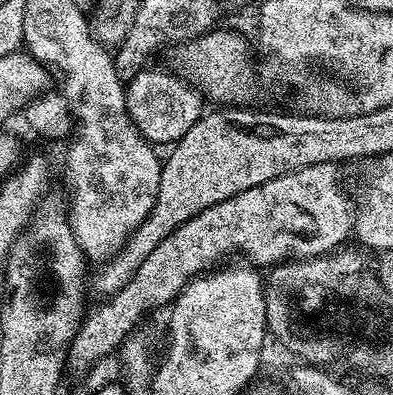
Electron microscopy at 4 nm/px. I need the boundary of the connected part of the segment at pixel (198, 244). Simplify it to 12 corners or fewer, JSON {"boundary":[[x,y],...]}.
{"boundary":[[340,167],[271,178],[195,214],[67,349],[108,360],[152,308],[228,252],[257,266],[323,256],[352,235]]}

